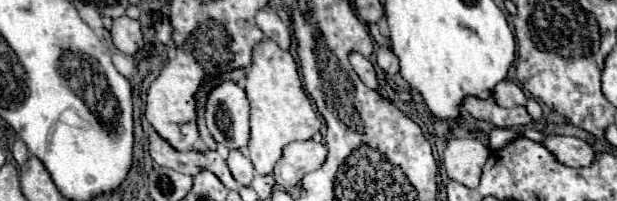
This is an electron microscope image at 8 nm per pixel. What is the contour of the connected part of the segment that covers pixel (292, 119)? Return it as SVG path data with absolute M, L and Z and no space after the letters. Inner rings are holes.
M263 40L255 46L253 50L253 64L247 70L247 82L245 82L245 94L251 102L251 142L247 148L247 154L255 166L255 170L261 176L271 176L273 174L273 166L277 164L277 160L283 154L283 148L295 140L309 140L315 132L319 132L321 128L321 118L317 116L317 112L313 110L309 98L303 92L301 80L299 80L299 72L297 72L297 64L293 60L293 56L287 50L281 50L273 40Z

